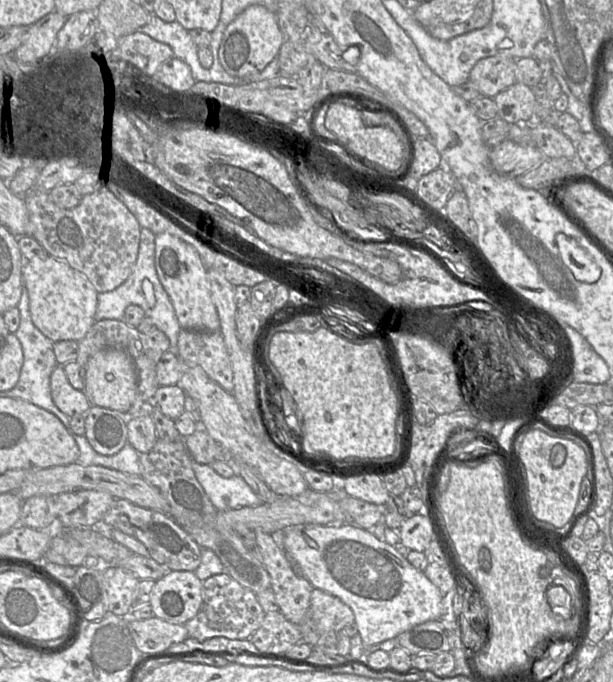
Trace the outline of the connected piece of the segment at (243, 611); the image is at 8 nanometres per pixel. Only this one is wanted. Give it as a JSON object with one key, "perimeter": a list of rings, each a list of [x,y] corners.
{"perimeter":[[[226,573],[209,577],[203,581],[203,601],[194,618],[184,625],[189,637],[204,641],[213,637],[232,640],[247,640],[261,626],[265,613],[256,594],[241,586]]]}

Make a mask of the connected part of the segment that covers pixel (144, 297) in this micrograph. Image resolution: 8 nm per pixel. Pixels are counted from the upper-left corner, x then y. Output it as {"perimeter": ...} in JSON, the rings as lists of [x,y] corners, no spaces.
{"perimeter":[[[141,227],[139,249],[133,270],[129,277],[116,289],[98,293],[95,321],[104,319],[123,321],[125,309],[131,304],[136,304],[144,310],[145,316],[152,321],[153,325],[168,337],[171,351],[176,352],[178,335],[182,328],[171,300],[158,279],[154,257],[155,234],[149,229]]]}

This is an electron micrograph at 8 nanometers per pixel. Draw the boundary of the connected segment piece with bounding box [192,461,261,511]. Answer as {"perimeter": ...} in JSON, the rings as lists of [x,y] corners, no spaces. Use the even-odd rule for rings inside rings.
{"perimeter":[[[192,461],[195,476],[218,511],[242,507],[257,506],[260,498],[239,475],[224,478],[217,474],[210,465]]]}

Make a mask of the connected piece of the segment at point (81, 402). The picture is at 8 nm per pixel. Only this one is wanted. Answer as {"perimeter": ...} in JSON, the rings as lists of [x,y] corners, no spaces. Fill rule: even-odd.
{"perimeter":[[[57,365],[50,376],[51,396],[54,404],[68,417],[86,414],[91,404],[82,390],[76,390],[69,383],[62,365]]]}

